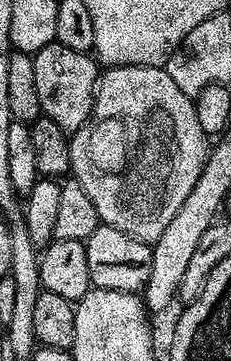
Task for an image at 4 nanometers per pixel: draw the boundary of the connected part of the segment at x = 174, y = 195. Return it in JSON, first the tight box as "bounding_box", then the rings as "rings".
{"bounding_box":[69,65,207,243],"rings":[[[114,65],[106,68],[98,76],[97,93],[93,97],[91,115],[87,119],[85,126],[69,138],[69,150],[71,151],[69,168],[72,180],[77,181],[79,187],[83,187],[83,191],[87,191],[87,196],[91,198],[91,203],[95,203],[97,220],[100,224],[110,225],[115,227],[115,231],[123,231],[135,239],[150,243],[157,241],[159,235],[163,235],[163,230],[167,227],[167,223],[171,223],[171,219],[179,211],[183,199],[187,199],[187,195],[191,195],[191,187],[195,187],[195,183],[205,166],[205,158],[207,156],[207,144],[205,145],[205,141],[207,141],[207,134],[203,131],[203,127],[199,127],[199,115],[195,115],[193,102],[194,98],[184,94],[179,89],[178,84],[167,75],[167,71],[160,65]]]}

